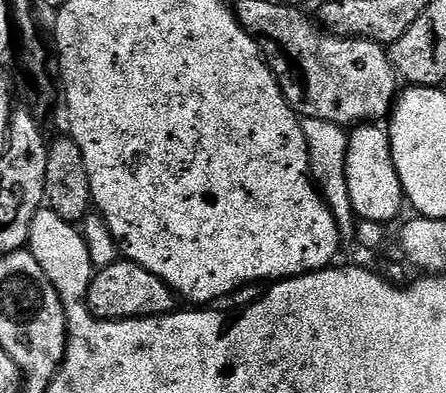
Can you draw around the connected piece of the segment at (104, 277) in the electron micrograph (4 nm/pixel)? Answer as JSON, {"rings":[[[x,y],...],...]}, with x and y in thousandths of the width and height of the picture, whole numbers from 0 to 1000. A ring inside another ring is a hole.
{"rings":[[[271,656],[211,700],[200,720],[200,791],[222,814],[318,814],[332,804],[381,804],[399,791],[401,756],[339,687]]]}

